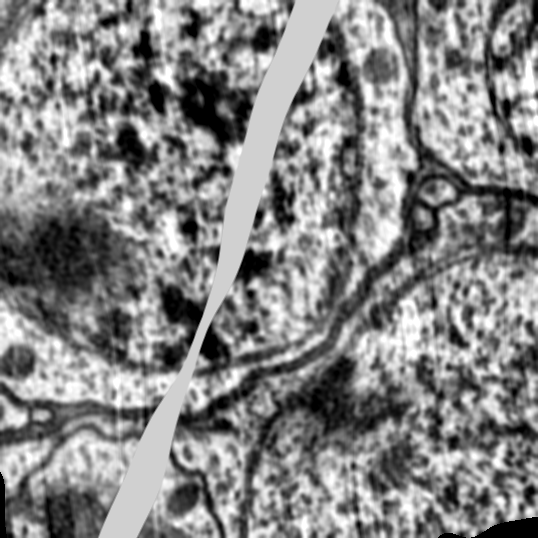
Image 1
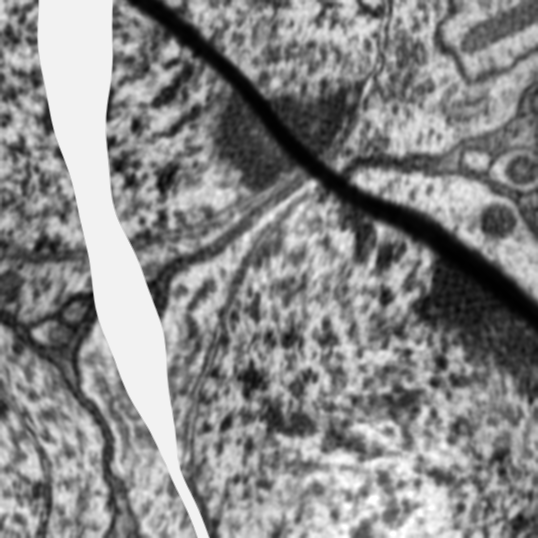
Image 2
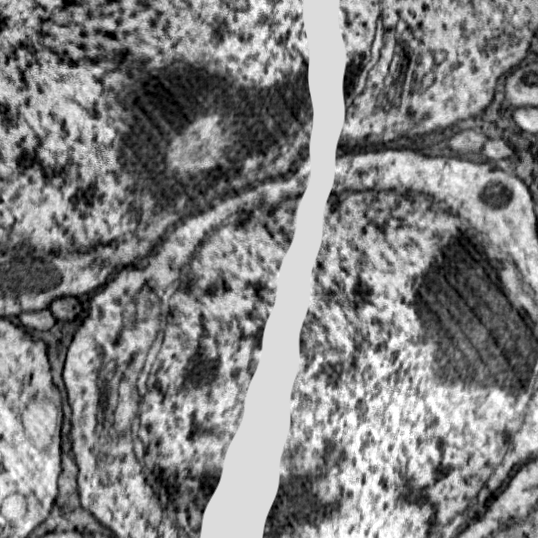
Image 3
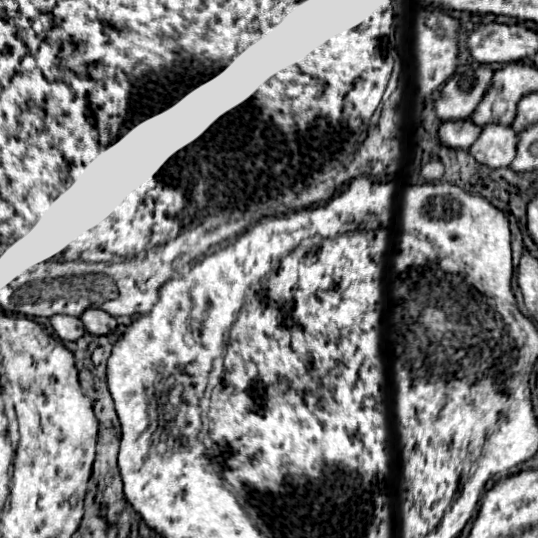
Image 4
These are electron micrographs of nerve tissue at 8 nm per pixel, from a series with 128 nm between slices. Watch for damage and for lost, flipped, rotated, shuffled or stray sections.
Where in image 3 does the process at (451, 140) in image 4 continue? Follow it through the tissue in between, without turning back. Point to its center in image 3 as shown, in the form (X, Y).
(534, 120)

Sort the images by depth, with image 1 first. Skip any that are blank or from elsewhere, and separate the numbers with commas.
1, 2, 3, 4

